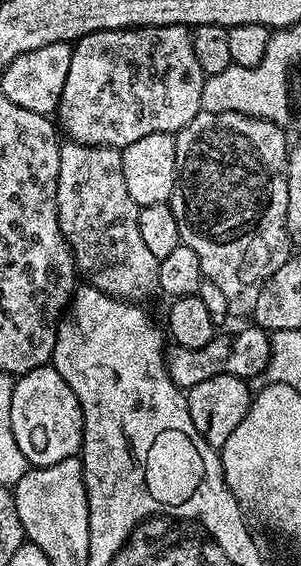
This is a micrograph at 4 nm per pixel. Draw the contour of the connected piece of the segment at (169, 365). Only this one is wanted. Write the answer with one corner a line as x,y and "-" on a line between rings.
250,325
236,335
216,334
201,349
185,349
168,346
165,351
165,366
169,377
180,389
190,389
201,385
201,381
209,381
209,377
232,375
238,379
254,380
254,375
262,376
271,359
271,340
268,332
258,325

